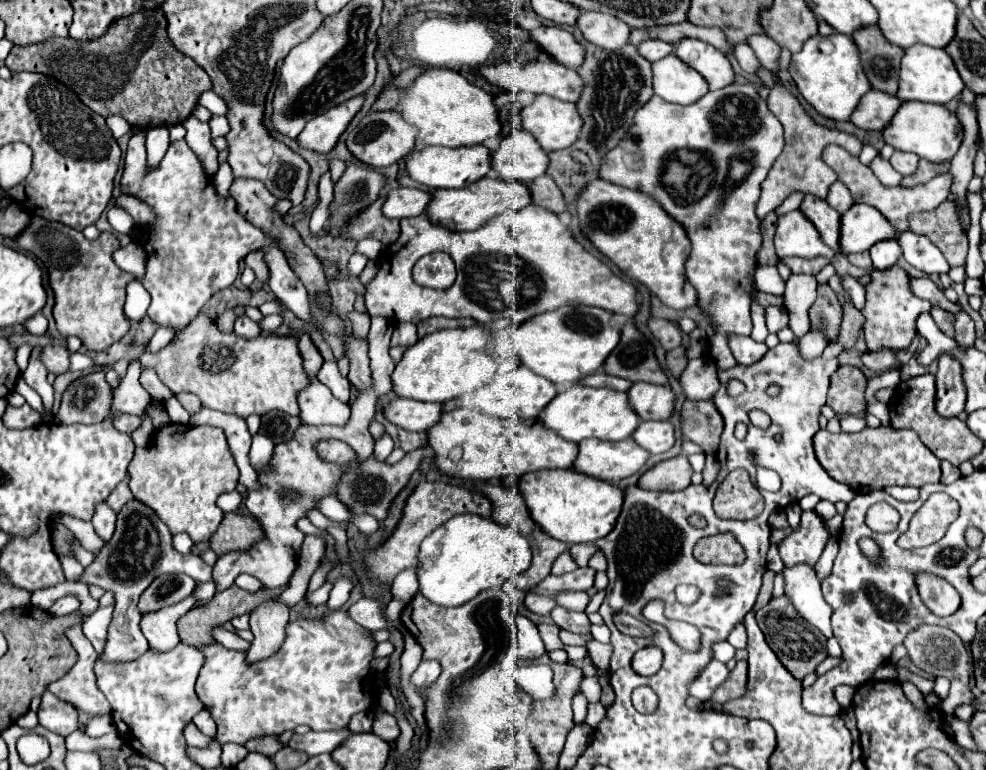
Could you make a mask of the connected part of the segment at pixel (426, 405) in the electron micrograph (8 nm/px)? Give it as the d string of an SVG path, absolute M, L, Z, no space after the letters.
M396 398L394 402L390 402L386 406L386 418L392 424L396 424L404 430L410 430L410 432L426 432L430 426L436 426L440 422L442 414L444 414L444 404L440 404L440 402L420 402L420 400L416 402L410 398Z

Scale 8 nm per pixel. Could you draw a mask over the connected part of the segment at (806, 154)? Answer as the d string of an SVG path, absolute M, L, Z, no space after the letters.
M776 86L770 90L768 108L784 126L786 146L784 146L784 152L778 156L776 164L772 166L772 170L768 172L766 180L762 182L762 194L760 194L760 200L756 204L756 216L760 220L770 210L776 210L782 204L782 200L788 198L792 192L806 192L806 194L814 194L818 198L826 198L828 188L838 180L836 172L822 162L822 150L828 144L838 144L838 146L846 148L850 154L860 154L860 150L862 150L862 142L856 136L816 124L806 114L806 110L800 106L800 102L784 86Z

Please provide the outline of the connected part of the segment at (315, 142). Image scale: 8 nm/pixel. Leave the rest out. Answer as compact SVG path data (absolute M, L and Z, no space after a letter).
M360 94L352 100L346 100L344 104L338 104L336 108L330 108L328 112L308 120L308 124L304 126L304 130L298 138L298 144L302 148L308 148L308 150L314 150L320 154L332 152L332 148L336 146L342 132L348 128L348 124L356 116L356 112L362 108L364 98L366 96Z

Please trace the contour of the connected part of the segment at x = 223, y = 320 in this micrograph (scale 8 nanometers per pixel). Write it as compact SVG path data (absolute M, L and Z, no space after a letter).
M238 306L238 308L232 308L232 310L226 310L222 316L218 316L216 324L222 332L232 332L234 328L234 322L236 322L236 314L246 314L246 308L244 306Z

